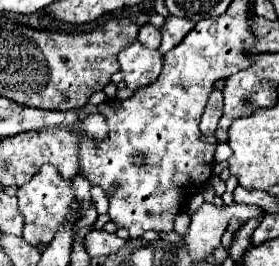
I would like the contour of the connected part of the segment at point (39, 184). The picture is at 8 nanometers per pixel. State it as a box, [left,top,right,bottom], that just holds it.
[18,164,74,246]

